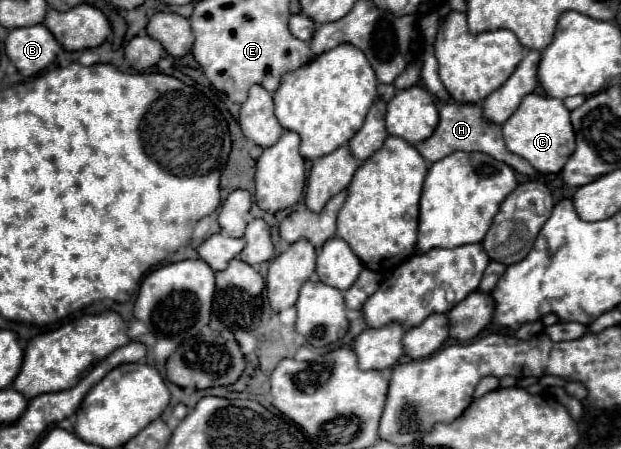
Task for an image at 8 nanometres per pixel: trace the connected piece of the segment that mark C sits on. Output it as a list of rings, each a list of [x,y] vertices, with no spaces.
[[[536,93],[526,95],[520,107],[514,111],[514,115],[502,125],[502,133],[508,151],[526,159],[542,175],[560,173],[574,151],[574,131],[570,123],[570,111],[562,105],[560,99],[550,99]]]

